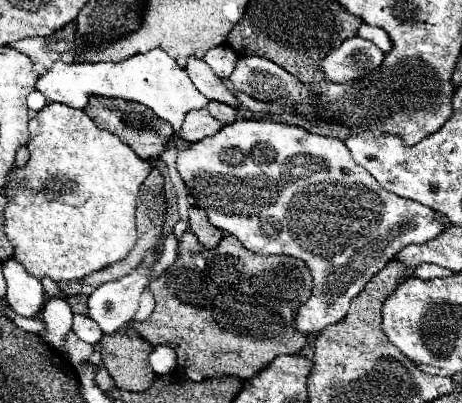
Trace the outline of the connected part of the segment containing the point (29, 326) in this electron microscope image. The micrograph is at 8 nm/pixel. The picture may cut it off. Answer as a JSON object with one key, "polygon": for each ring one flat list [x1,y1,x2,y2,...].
{"polygon":[[20,315,20,321,16,321,16,325,18,325,20,329,30,331,30,333,40,333,40,331,42,331,42,321,40,321,40,319,26,319,26,317]]}

